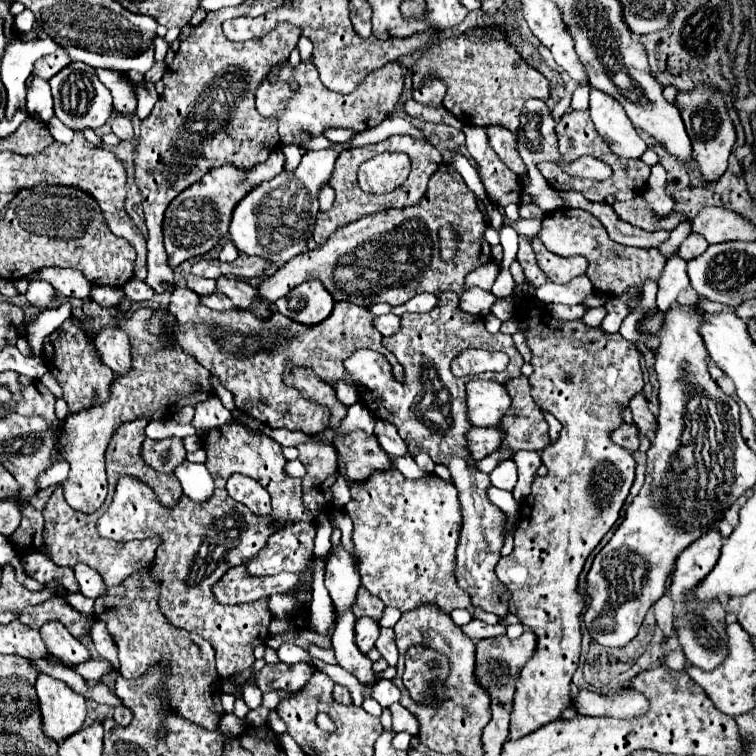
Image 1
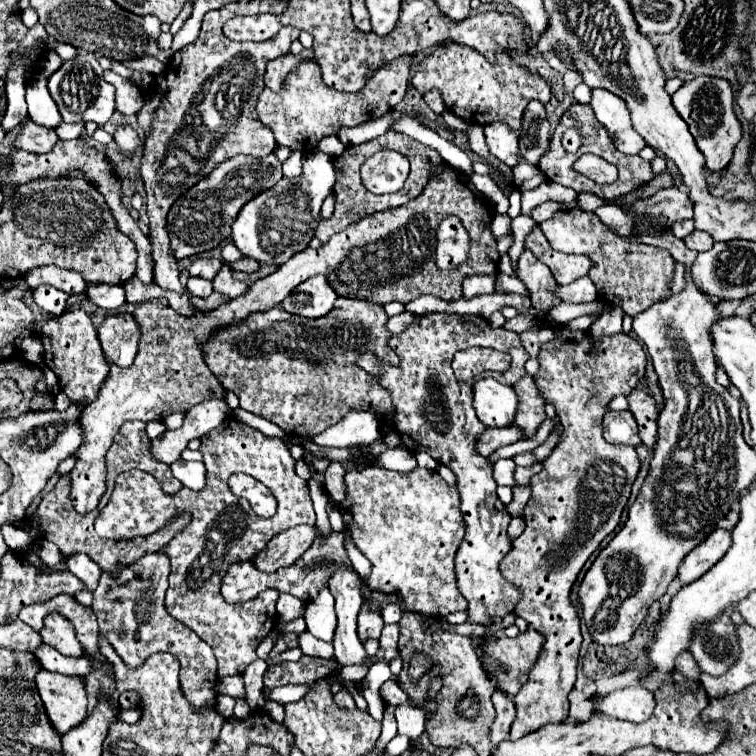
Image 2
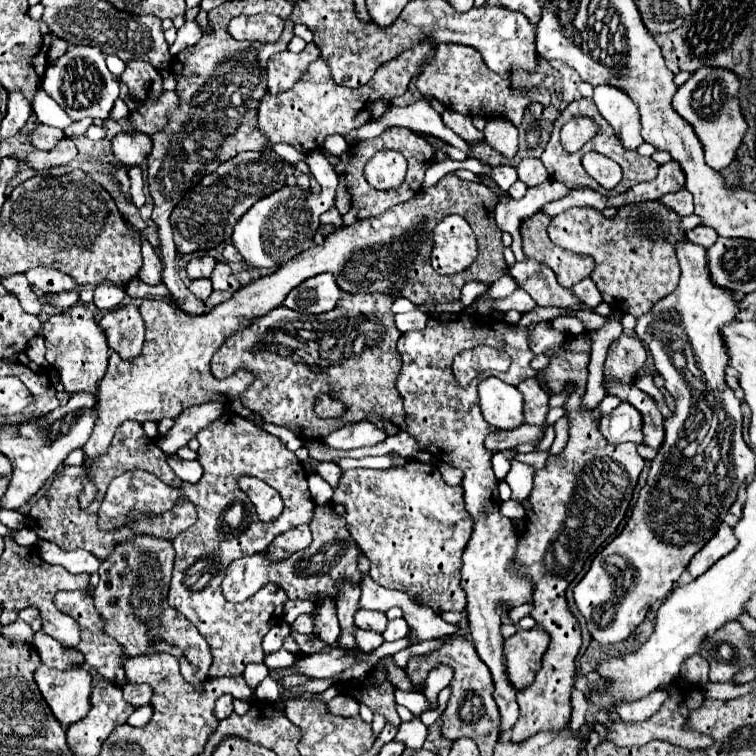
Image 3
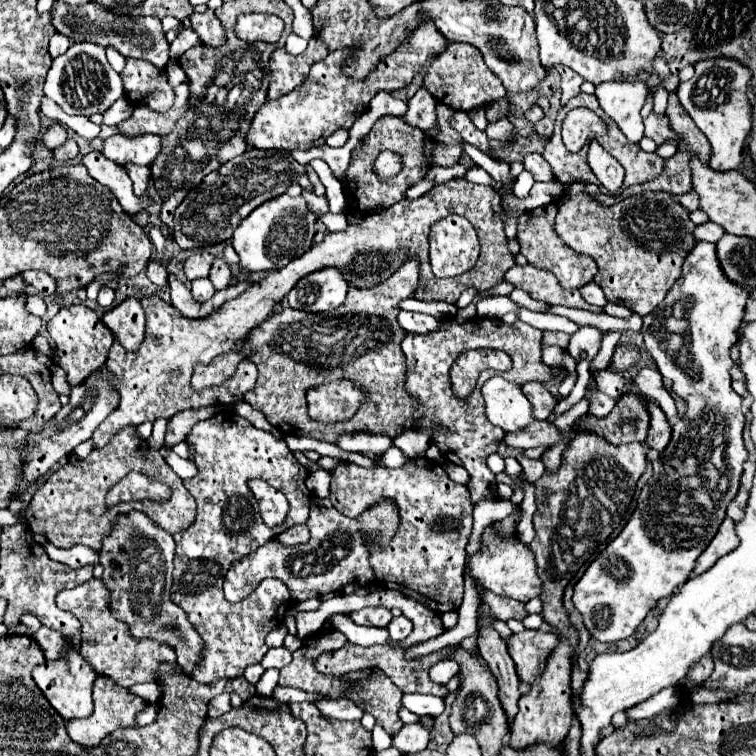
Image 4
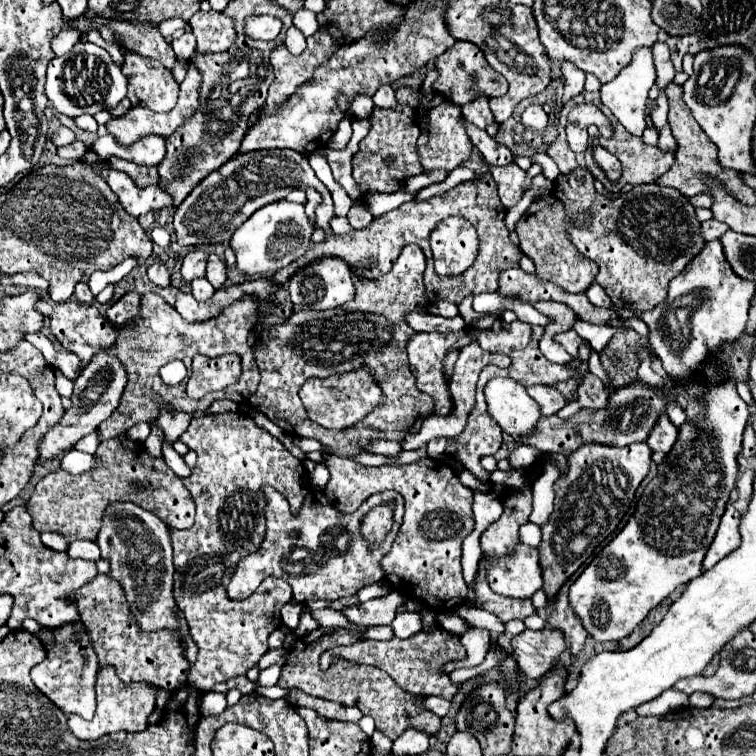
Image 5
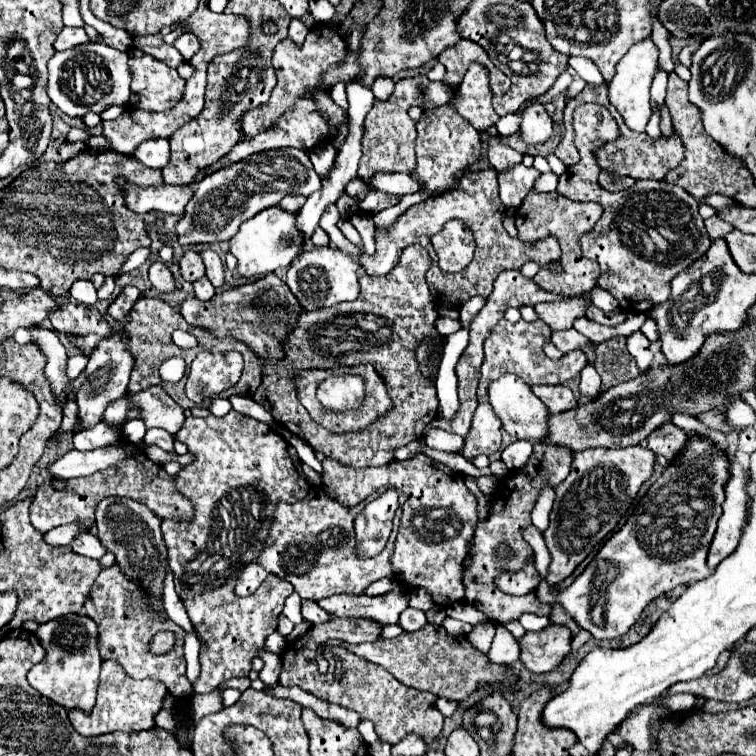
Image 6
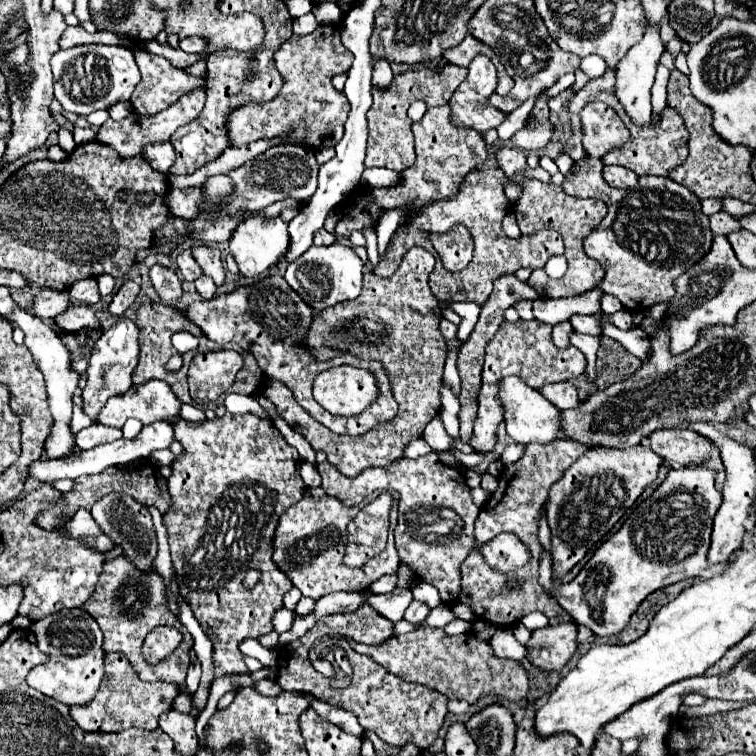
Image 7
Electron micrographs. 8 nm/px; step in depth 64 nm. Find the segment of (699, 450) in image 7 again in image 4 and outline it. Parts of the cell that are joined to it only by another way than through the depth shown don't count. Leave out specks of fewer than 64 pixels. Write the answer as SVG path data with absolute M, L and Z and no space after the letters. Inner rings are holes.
M646 400L644 404L648 404L648 412L652 416L650 420L650 428L648 428L648 440L646 444L658 452L662 452L670 440L670 424L664 416L664 412L660 410L660 406L654 400Z

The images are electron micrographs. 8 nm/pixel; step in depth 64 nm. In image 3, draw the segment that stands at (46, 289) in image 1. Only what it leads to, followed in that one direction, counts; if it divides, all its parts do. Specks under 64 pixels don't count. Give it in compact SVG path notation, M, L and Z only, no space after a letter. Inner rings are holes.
M54 292L54 294L46 294L44 302L50 304L52 308L66 310L66 308L70 308L70 306L74 306L78 302L78 292Z

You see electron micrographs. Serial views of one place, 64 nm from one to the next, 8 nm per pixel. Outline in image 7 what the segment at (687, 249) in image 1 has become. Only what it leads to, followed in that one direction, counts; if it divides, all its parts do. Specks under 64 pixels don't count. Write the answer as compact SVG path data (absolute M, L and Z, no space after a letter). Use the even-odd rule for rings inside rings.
M718 212L718 214L710 216L710 230L714 236L728 236L730 232L738 232L740 224L734 216L730 216L726 212Z

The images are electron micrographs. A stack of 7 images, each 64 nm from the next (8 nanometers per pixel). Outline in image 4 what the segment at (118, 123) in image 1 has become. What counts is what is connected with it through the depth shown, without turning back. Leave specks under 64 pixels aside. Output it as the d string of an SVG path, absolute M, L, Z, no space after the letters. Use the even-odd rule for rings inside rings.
M144 134L136 138L128 136L110 136L104 142L104 156L116 164L140 164L150 166L152 160L160 154L160 136Z

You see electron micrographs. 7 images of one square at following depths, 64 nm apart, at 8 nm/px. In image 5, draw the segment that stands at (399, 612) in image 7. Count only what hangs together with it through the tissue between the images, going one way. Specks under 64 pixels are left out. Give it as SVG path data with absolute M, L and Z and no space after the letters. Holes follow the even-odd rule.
M392 590L388 596L374 598L368 602L362 602L358 606L346 608L344 616L360 626L378 626L378 624L392 624L396 618L396 610L406 604L406 596L402 596L398 590Z

